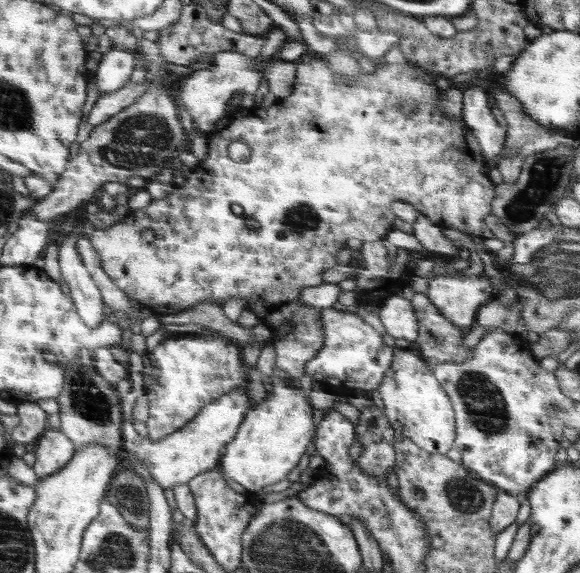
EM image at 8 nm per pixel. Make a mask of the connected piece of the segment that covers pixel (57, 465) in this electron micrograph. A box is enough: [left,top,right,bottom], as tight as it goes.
[33,429,77,480]

